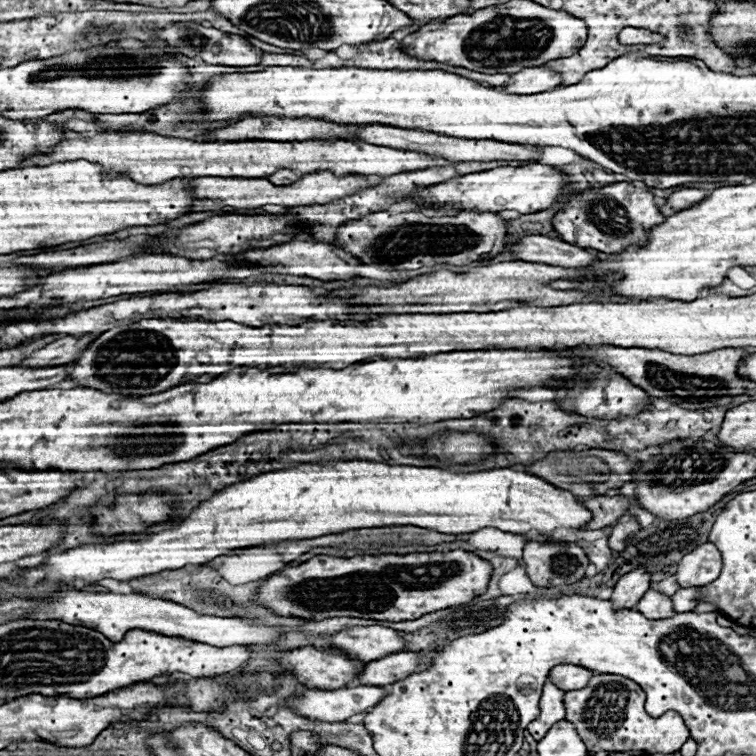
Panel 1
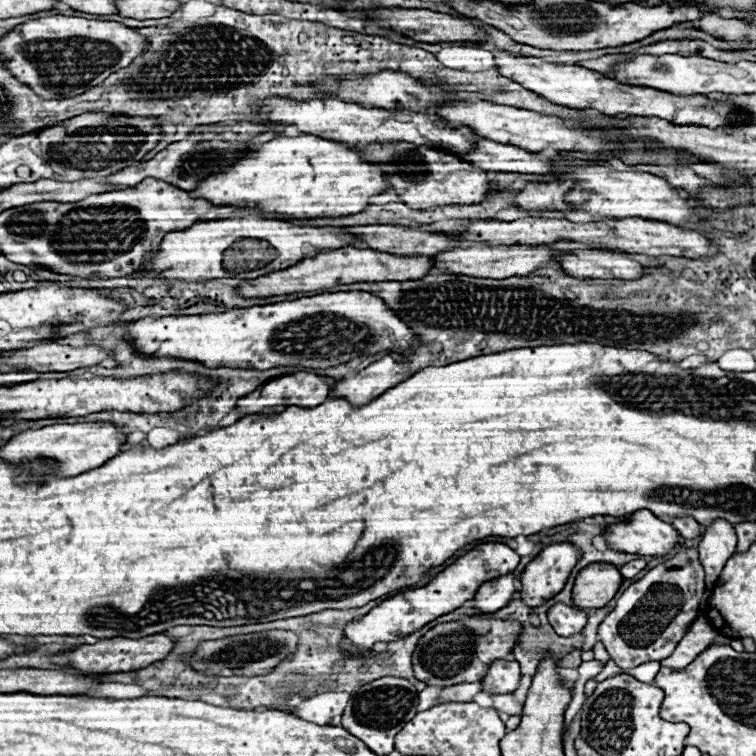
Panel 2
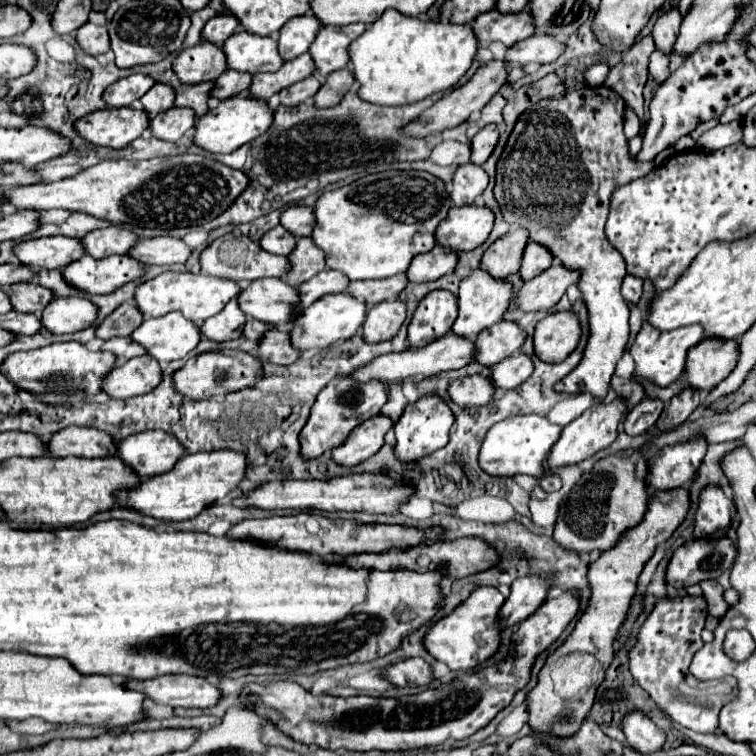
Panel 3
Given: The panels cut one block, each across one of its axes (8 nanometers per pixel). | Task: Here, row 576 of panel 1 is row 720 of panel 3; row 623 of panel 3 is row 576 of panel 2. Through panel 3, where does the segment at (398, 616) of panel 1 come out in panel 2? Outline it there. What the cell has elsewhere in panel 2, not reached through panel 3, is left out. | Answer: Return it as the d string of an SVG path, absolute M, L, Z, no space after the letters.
M572 542L546 546L530 564L526 564L522 572L520 598L528 602L528 598L548 600L556 596L564 588L580 558L582 552Z

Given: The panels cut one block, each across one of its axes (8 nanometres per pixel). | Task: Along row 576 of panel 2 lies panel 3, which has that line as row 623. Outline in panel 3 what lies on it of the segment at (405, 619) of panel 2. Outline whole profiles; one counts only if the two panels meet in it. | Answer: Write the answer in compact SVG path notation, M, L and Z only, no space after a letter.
M492 586L476 588L460 606L456 606L448 616L432 624L422 638L424 648L450 670L472 670L486 658L490 658L500 646L502 628L498 628L500 604L506 598Z

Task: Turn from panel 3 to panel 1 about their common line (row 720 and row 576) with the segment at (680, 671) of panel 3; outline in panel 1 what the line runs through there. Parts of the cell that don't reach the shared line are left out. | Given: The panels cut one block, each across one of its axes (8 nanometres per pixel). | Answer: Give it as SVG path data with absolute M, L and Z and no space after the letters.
M708 542L686 554L680 560L678 572L674 576L682 588L706 586L714 582L714 578L718 578L720 570L722 570L720 550Z

